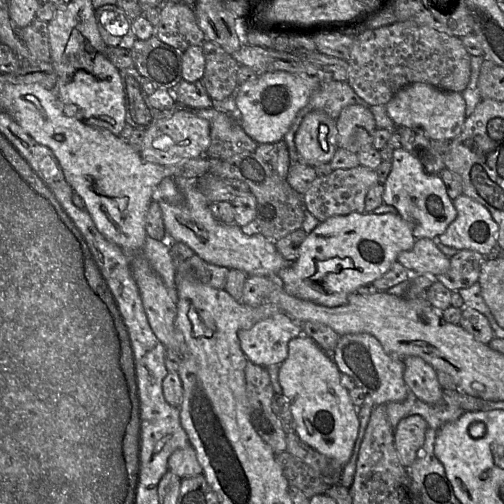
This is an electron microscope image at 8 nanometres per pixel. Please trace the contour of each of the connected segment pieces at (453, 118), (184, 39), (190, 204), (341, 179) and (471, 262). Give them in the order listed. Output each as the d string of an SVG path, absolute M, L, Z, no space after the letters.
M422 82L401 88L385 106L395 125L420 128L431 140L452 141L461 133L467 118L462 93L441 90Z
M168 1L160 7L160 20L155 26L154 35L180 51L190 46L202 46L206 41L193 7Z
M175 178L184 195L181 204L159 201L162 211L167 238L170 242L180 242L187 245L202 260L216 266L238 269L248 276L266 276L274 278L277 273L289 265L275 247L275 242L254 229L243 229L237 224L224 225L219 223L210 211L209 201L199 190L196 182L184 178Z
M361 164L354 168L335 169L326 176L316 177L302 196L303 202L305 208L320 222L333 216L343 216L353 212L365 213L366 194L378 183L377 172Z
M461 250L450 258L449 269L434 277L450 291L457 292L478 282L481 267L486 260L487 257L478 252Z

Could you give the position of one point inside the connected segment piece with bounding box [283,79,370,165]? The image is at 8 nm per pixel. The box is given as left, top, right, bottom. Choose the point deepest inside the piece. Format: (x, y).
(332, 96)

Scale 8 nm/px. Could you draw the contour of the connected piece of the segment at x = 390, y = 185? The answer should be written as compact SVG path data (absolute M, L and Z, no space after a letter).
M403 148L394 150L392 170L383 185L383 204L395 207L404 220L413 224L415 239L440 236L457 217L440 175L427 172L421 162Z

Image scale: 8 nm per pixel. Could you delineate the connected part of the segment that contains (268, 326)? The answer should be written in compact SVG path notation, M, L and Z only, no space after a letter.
M278 313L239 331L238 339L248 361L269 367L280 365L288 356L289 341L302 334L300 323L286 313Z

